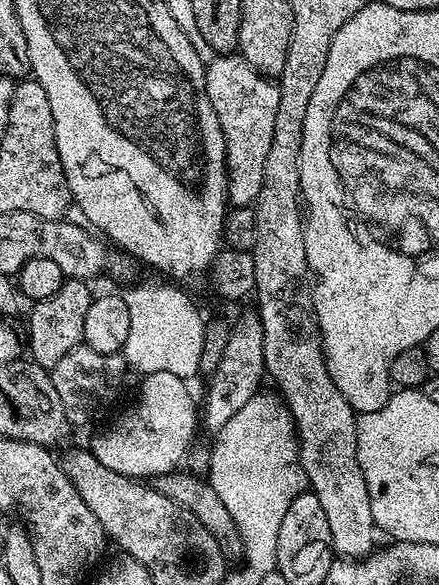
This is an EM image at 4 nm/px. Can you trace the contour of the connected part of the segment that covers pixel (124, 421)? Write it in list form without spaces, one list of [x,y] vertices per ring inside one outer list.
[[[151,373],[140,381],[141,396],[138,397],[137,404],[130,411],[123,412],[102,435],[95,436],[91,444],[93,456],[103,465],[107,465],[107,469],[138,481],[144,480],[144,475],[156,477],[174,470],[180,464],[177,462],[186,458],[191,447],[189,441],[193,437],[193,429],[199,423],[199,407],[198,404],[197,407],[193,404],[193,399],[189,396],[190,384],[186,380],[175,377],[175,373]]]

